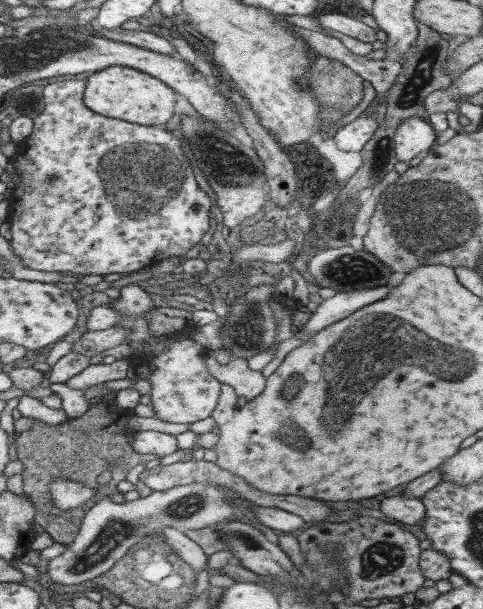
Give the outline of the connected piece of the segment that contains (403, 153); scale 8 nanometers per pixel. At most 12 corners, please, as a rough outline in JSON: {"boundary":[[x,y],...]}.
{"boundary":[[410,116],[395,131],[396,157],[408,163],[431,150],[438,133]]}

